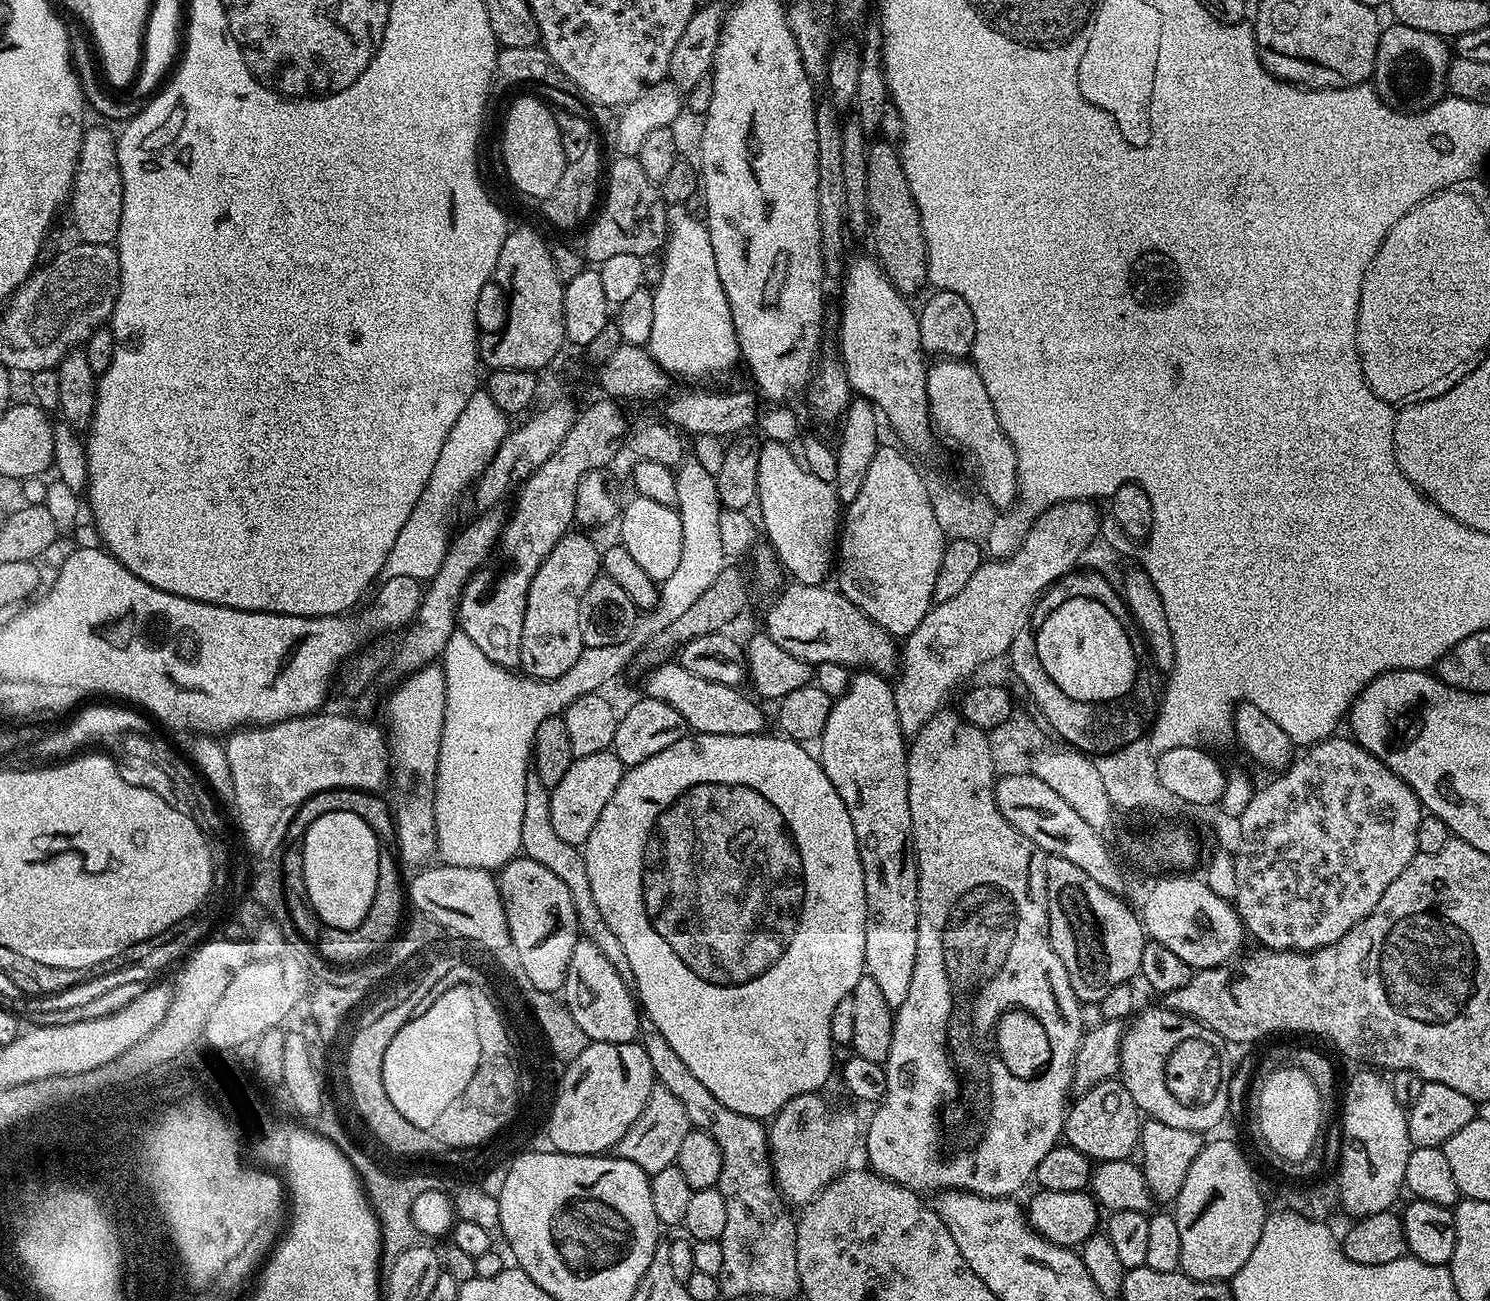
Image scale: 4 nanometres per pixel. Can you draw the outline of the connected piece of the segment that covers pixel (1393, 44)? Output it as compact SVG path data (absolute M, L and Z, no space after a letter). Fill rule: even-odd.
M1389 23L1381 31L1376 55L1376 68L1371 83L1385 104L1405 112L1424 112L1448 92L1448 66L1450 48L1445 37L1426 34L1426 30L1414 30L1410 26Z

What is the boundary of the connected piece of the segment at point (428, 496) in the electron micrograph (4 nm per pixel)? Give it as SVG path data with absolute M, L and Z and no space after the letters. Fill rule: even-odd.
M478 390L466 402L466 410L458 416L458 422L450 430L446 438L446 446L442 446L442 454L434 464L434 474L430 482L426 482L426 490L422 490L422 498L414 506L402 534L394 542L394 550L390 550L387 562L384 563L383 575L387 578L414 578L418 582L427 582L438 574L444 556L448 552L450 535L448 536L448 519L460 500L460 492L473 487L486 466L494 458L498 446L502 446L504 437L510 431L509 417L490 398L487 391Z

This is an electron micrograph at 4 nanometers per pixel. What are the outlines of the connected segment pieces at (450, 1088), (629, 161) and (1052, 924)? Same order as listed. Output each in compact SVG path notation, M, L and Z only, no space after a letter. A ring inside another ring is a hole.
M454 984L446 990L434 1006L426 1014L413 1016L394 1034L390 1046L386 1046L386 1058L382 1058L382 1082L386 1086L386 1094L390 1094L390 1102L398 1109L398 1114L407 1120L415 1120L416 1124L428 1124L436 1111L444 1108L447 1100L452 1100L460 1088L464 1088L464 1080L472 1076L472 1068L476 1068L476 1024L472 1024L472 996L464 992L464 984Z
M617 155L615 159L609 168L607 165L606 191L582 247L583 255L596 266L618 254L648 258L651 252L659 253L665 247L670 227L670 212L660 196L659 187L646 178L639 159L622 155Z
M1061 856L1045 858L1046 886L1048 887L1048 922L1049 940L1054 954L1062 958L1062 966L1066 966L1066 974L1070 978L1070 986L1076 999L1099 1002L1104 995L1110 993L1112 987L1127 984L1140 971L1142 962L1142 946L1146 933L1141 917L1128 909L1128 904L1117 893L1106 890L1082 870L1082 866L1074 866L1074 862L1066 862Z

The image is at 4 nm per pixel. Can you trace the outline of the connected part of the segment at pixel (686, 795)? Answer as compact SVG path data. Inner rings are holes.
M685 734L674 746L654 754L654 758L646 758L646 762L631 765L625 771L622 782L618 782L618 790L614 790L614 798L606 802L606 810L602 810L598 822L594 822L594 830L590 830L590 838L582 846L584 861L586 862L586 874L590 874L590 890L594 890L594 902L598 902L598 910L602 910L602 918L606 918L606 923L610 925L610 930L618 934L618 942L622 942L622 950L626 950L626 958L630 962L632 980L635 991L638 993L638 1004L641 1009L652 1019L655 1031L686 1062L690 1069L690 1074L722 1102L730 1110L738 1114L752 1116L755 1120L763 1121L771 1118L779 1112L786 1102L790 1102L798 1094L807 1092L820 1092L823 1084L832 1076L832 1051L834 1045L830 1034L830 1018L834 1014L834 1006L842 1002L842 998L851 996L856 988L860 977L865 975L864 951L866 950L866 922L868 921L868 903L866 902L866 890L864 889L864 867L860 861L860 847L854 834L854 826L850 822L850 814L830 778L826 778L824 768L820 765L819 759L807 752L803 743L789 740L783 734L768 736L769 734L757 734L754 736L723 736L722 734Z

